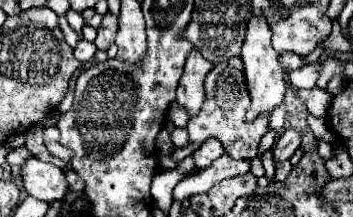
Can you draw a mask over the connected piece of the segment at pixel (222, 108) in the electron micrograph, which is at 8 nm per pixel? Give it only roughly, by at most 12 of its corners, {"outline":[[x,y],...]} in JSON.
{"outline":[[241,58],[215,64],[205,106],[187,124],[179,164],[207,138],[233,160],[257,158],[269,116],[245,122]]}

